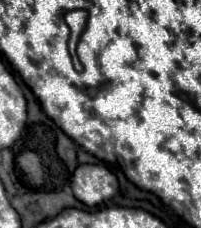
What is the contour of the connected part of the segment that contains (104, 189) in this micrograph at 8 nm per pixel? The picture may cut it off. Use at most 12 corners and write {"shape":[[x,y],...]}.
{"shape":[[87,163],[73,173],[73,195],[95,207],[117,193],[105,165]]}

